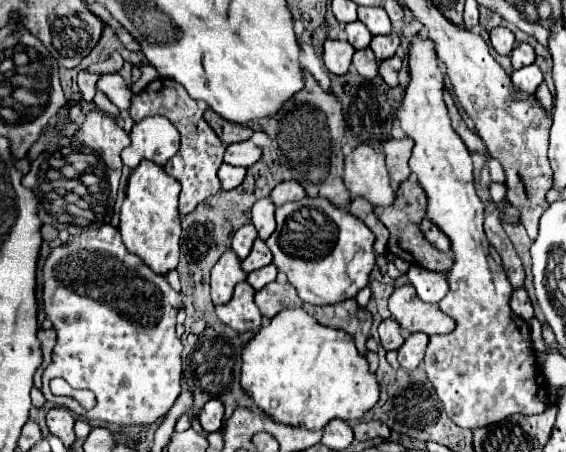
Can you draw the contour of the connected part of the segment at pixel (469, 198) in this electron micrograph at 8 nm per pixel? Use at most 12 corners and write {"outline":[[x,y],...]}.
{"outline":[[434,42],[408,46],[394,112],[454,266],[424,364],[476,430],[546,410],[528,324],[488,254],[470,152]]}

